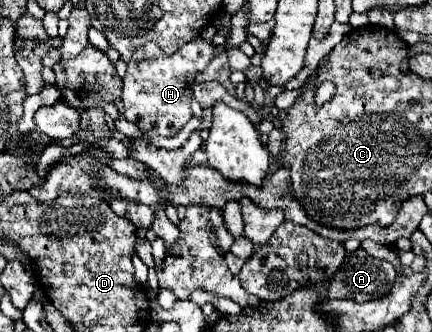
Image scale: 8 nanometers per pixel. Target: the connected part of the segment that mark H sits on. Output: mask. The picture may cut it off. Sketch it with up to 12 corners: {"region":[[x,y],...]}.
{"region":[[147,43],[123,77],[125,119],[173,137],[193,117],[213,43],[165,55]]}

